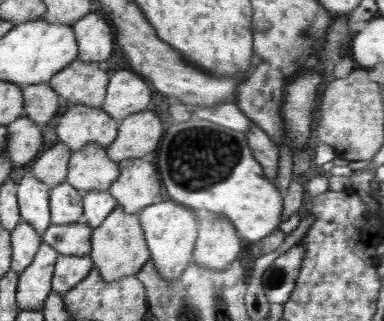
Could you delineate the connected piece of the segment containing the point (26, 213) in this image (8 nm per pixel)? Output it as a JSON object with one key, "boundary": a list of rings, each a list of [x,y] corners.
{"boundary":[[[26,172],[17,184],[17,202],[22,220],[30,222],[40,238],[51,227],[51,190],[32,172]]]}

